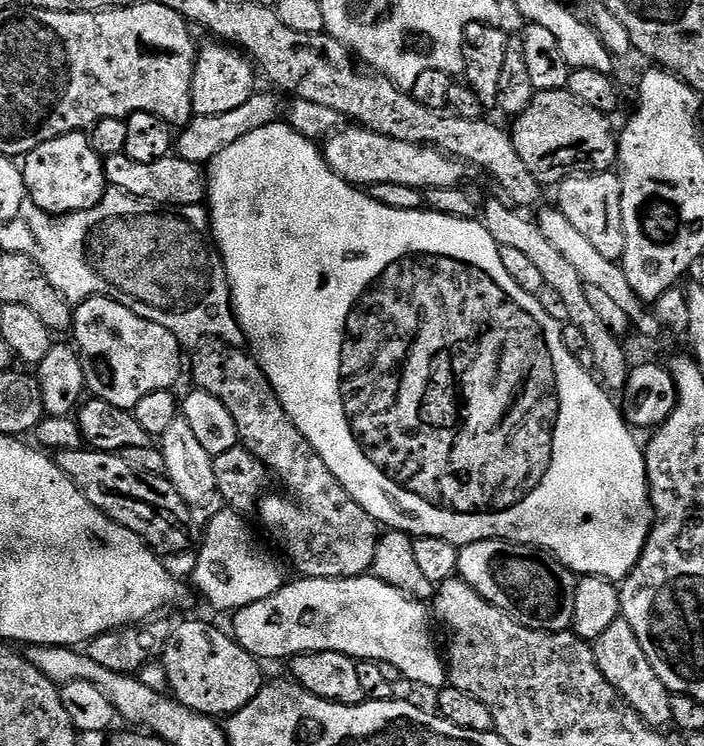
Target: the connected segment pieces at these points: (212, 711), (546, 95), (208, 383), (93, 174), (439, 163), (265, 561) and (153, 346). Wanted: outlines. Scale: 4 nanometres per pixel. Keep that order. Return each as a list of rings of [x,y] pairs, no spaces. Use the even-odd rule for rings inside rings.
[[[188,620],[185,624],[177,623],[172,637],[164,644],[162,665],[172,687],[171,695],[182,706],[203,716],[227,718],[234,715],[245,708],[266,683],[266,677],[260,673],[261,661],[225,632],[200,620]]]
[[[537,92],[526,110],[511,125],[512,145],[522,162],[542,186],[559,185],[561,180],[577,174],[609,171],[618,160],[618,136],[612,133],[607,115],[594,106],[586,106],[582,98],[563,92]]]
[[[215,338],[199,345],[195,352],[192,380],[196,384],[193,385],[199,391],[214,394],[214,398],[224,403],[238,426],[240,444],[257,456],[292,495],[265,495],[258,505],[258,513],[273,542],[300,571],[297,573],[310,580],[345,580],[371,573],[378,539],[376,519],[362,510],[342,482],[334,478],[330,466],[322,462],[298,426],[294,426],[259,360],[243,347]]]
[[[83,131],[42,142],[23,157],[22,171],[27,199],[53,218],[98,206],[106,191],[103,159],[94,150],[94,146],[90,146]]]
[[[363,126],[341,127],[323,141],[322,151],[328,165],[348,184],[371,186],[410,186],[411,188],[459,188],[465,182],[464,168],[457,157],[449,156],[427,144],[398,142],[398,138],[386,138],[386,134],[372,132]]]
[[[222,508],[213,516],[202,536],[194,582],[207,602],[222,612],[237,612],[254,602],[264,601],[286,583],[277,560],[262,546],[245,520],[241,513]]]
[[[92,296],[75,305],[71,335],[76,335],[75,347],[84,366],[86,388],[95,399],[135,410],[146,394],[175,389],[180,376],[182,346],[166,326],[138,318],[134,310],[126,310],[105,296]]]

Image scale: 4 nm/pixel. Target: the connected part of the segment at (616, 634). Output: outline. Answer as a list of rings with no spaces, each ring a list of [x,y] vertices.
[[[623,618],[615,620],[603,633],[602,638],[594,642],[596,649],[596,661],[598,668],[602,670],[602,676],[618,694],[631,705],[650,727],[664,730],[672,724],[670,714],[670,702],[673,693],[654,674],[654,666],[650,666],[650,658],[646,658],[646,650],[642,650],[642,642],[638,642],[638,634],[634,634],[634,626]]]

